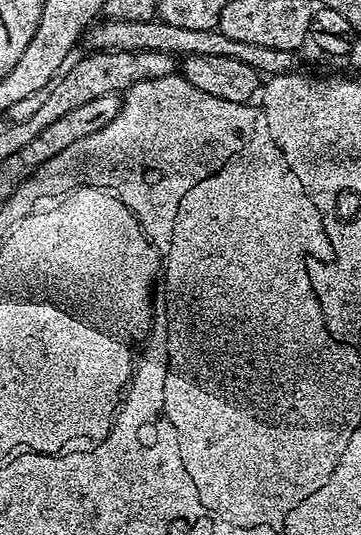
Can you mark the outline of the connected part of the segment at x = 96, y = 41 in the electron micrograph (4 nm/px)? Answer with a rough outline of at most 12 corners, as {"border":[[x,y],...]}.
{"border":[[99,20],[91,50],[228,55],[260,75],[289,73],[295,50],[219,29]]}

